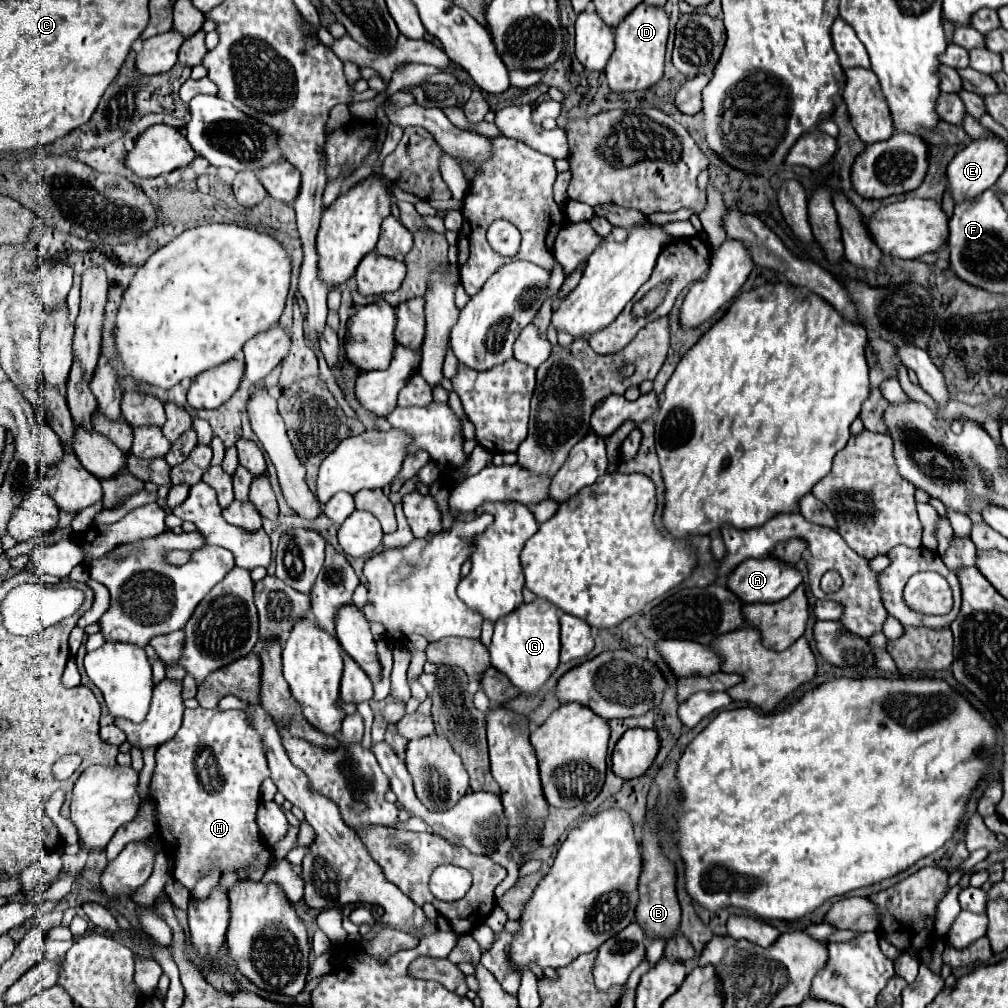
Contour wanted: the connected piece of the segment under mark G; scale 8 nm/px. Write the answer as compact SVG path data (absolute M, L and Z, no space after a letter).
M537 598L531 604L521 604L517 612L511 612L511 616L503 616L501 620L497 620L489 654L491 666L503 672L521 696L535 696L559 664L557 608L553 608L553 604L549 604L547 600Z

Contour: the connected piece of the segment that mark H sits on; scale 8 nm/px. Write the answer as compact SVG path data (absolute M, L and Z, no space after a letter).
M201 706L195 710L185 710L183 726L179 728L177 736L165 744L165 748L157 748L149 796L155 806L159 834L163 840L167 840L173 854L173 878L189 892L195 888L195 882L207 876L213 864L217 864L219 872L223 874L225 870L237 872L245 864L265 864L265 868L269 868L275 862L273 854L263 846L255 822L259 788L267 774L269 766L265 744L243 710L205 710Z

